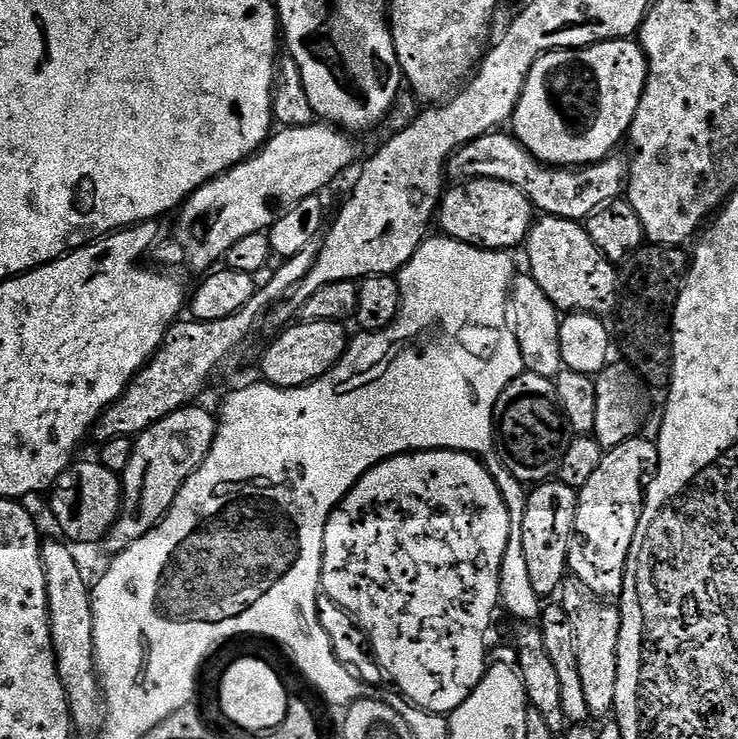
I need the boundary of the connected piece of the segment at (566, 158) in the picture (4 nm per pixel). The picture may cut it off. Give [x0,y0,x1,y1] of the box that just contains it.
[510,38,648,168]

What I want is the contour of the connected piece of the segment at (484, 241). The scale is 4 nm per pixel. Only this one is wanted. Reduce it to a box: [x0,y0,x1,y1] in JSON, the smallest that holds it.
[438,180,534,250]

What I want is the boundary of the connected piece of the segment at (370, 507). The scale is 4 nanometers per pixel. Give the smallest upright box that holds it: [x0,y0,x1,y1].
[320,450,510,708]

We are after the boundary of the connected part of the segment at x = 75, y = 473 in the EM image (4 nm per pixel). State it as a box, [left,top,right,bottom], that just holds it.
[51,462,122,544]

